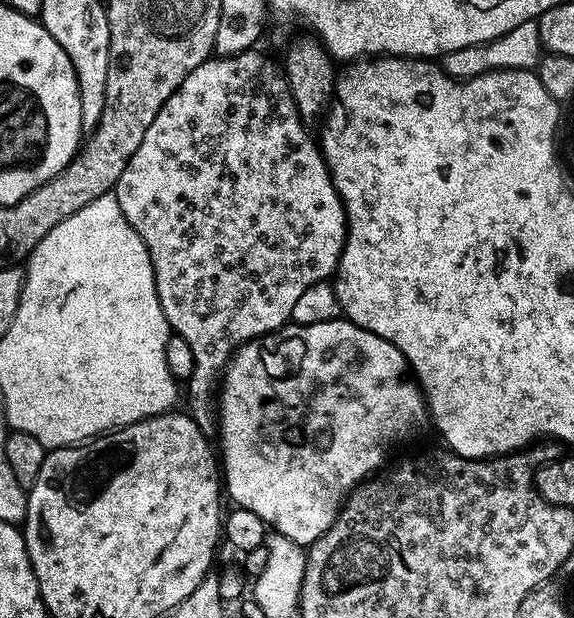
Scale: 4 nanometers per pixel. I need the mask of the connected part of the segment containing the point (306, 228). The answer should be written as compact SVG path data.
M259 50L250 52L242 52L236 56L215 56L210 60L201 62L201 66L197 66L197 70L193 70L193 74L189 74L185 78L185 82L181 82L181 86L173 95L165 102L165 106L161 106L161 110L157 114L157 118L153 118L153 122L149 126L149 130L145 130L145 138L141 138L141 146L137 146L137 154L133 154L133 158L129 158L129 166L125 166L125 174L121 174L121 178L115 183L114 194L117 202L121 206L121 214L125 214L125 218L129 222L129 226L133 226L133 230L137 230L137 234L141 238L141 242L145 242L145 246L149 250L149 258L153 266L153 274L155 275L155 285L157 286L157 298L161 302L161 310L165 314L165 318L169 322L172 333L181 338L185 338L185 342L189 342L189 347L193 349L193 374L185 384L185 400L187 396L188 415L191 415L197 426L203 433L212 435L218 429L218 403L217 389L221 377L226 369L227 363L231 361L232 356L242 344L247 344L251 340L255 340L259 336L267 336L270 332L276 332L284 324L288 323L293 314L293 305L297 303L297 298L301 298L301 293L309 290L309 286L313 286L319 280L330 281L336 275L339 267L339 259L343 253L345 246L345 238L347 237L347 215L343 209L341 198L337 194L337 190L331 181L331 175L327 169L327 163L323 160L323 154L318 143L311 141L308 125L304 124L299 117L297 106L293 102L293 94L287 85L287 77L278 63L274 64L267 56L262 56Z

